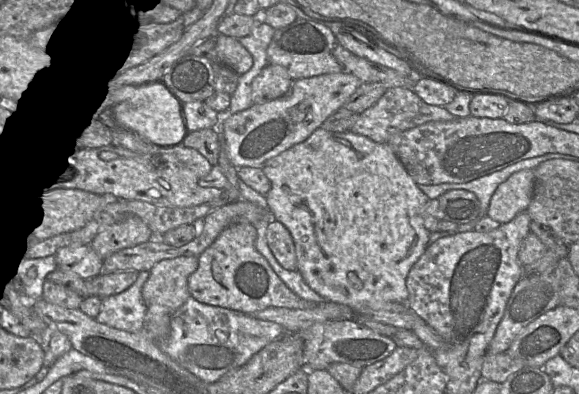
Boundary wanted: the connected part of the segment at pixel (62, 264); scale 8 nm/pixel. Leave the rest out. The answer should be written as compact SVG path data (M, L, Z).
M91 245L68 248L60 252L55 260L58 269L72 272L84 280L99 276L104 262Z

